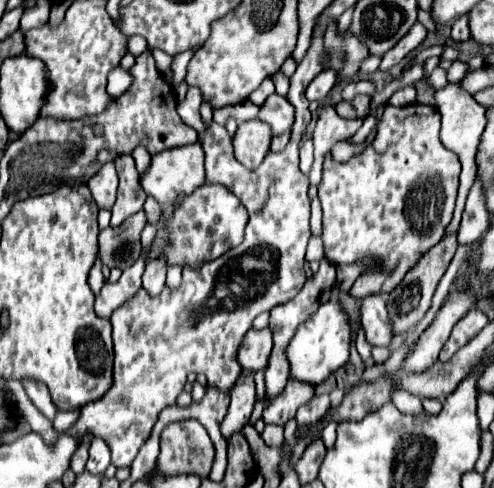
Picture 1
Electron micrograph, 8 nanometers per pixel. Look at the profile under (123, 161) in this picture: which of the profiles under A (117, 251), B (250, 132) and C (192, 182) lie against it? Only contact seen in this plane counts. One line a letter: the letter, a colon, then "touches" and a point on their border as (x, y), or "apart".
A: touches (125, 220)
B: apart
C: touches (140, 186)

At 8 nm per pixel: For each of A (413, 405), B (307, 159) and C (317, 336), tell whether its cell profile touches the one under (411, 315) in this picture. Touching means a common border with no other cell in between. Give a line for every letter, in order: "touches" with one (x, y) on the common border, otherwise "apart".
A: apart
B: apart
C: apart

